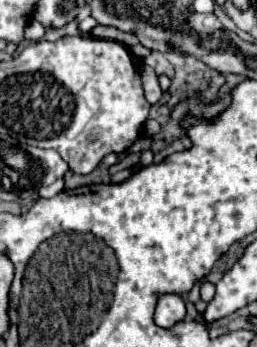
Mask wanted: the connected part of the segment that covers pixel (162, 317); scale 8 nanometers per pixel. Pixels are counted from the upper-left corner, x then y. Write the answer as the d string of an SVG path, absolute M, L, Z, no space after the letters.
M168 293L168 295L162 295L158 299L156 313L154 313L154 321L158 327L168 329L174 323L182 321L184 317L186 317L186 307L184 307L184 299L180 295Z

